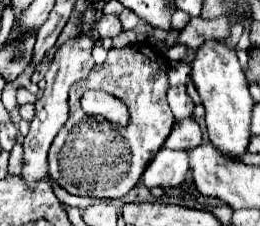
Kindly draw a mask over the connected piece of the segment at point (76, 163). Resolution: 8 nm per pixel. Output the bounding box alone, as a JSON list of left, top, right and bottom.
[49,43,175,199]

